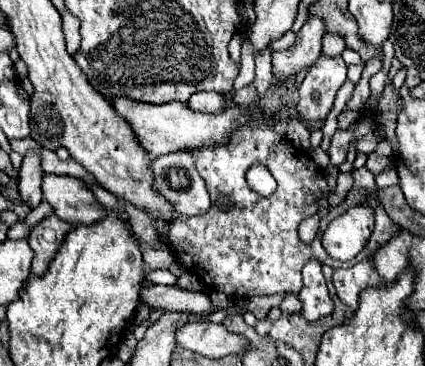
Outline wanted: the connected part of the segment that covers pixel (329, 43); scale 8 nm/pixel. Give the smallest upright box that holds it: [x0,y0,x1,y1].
[323,32,345,56]

